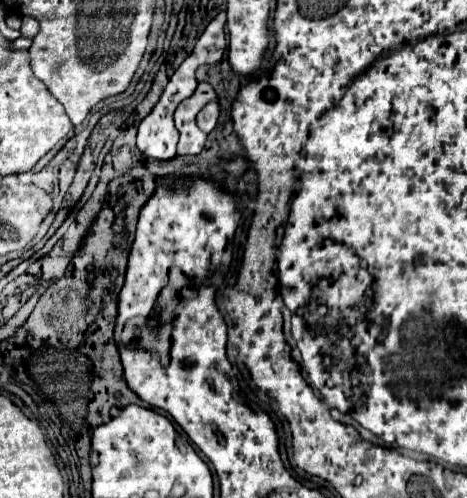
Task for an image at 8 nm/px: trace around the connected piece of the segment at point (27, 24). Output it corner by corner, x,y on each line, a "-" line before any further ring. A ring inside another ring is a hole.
23,16
23,26
21,26
21,36
27,38
35,38
35,34
39,32
39,22
31,16

